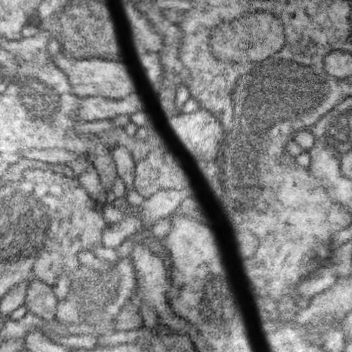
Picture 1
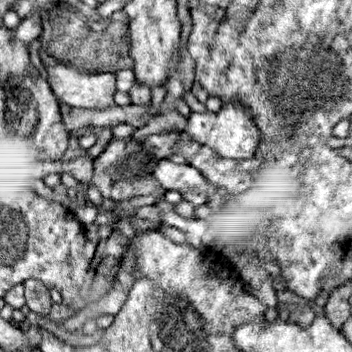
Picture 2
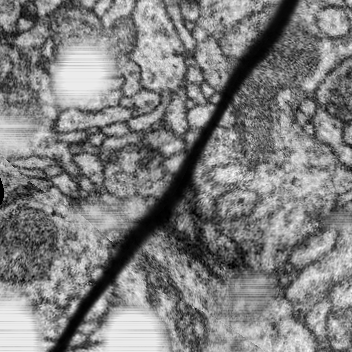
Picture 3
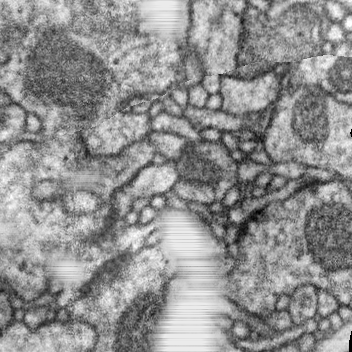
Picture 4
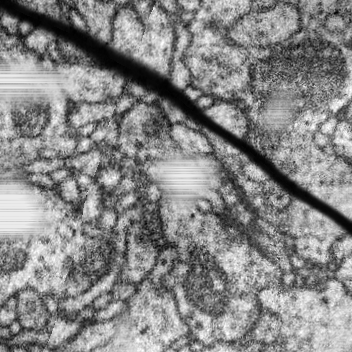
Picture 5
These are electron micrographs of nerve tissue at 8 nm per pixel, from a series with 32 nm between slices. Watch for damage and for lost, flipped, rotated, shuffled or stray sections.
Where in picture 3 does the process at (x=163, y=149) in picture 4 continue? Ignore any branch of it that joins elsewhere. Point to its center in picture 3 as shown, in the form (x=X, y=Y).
(x=164, y=139)

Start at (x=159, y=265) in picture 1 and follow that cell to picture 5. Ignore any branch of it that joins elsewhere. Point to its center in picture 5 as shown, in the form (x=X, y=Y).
(x=141, y=258)

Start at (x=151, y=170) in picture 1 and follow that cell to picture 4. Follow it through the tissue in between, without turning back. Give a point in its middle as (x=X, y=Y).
(x=205, y=170)

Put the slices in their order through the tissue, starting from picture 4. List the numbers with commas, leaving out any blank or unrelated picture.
4, 2, 5, 3, 1

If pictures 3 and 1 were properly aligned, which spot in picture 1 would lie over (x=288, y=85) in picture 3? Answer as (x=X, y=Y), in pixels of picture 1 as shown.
(x=288, y=119)

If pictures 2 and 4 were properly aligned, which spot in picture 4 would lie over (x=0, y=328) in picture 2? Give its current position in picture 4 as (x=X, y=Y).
(x=344, y=337)

